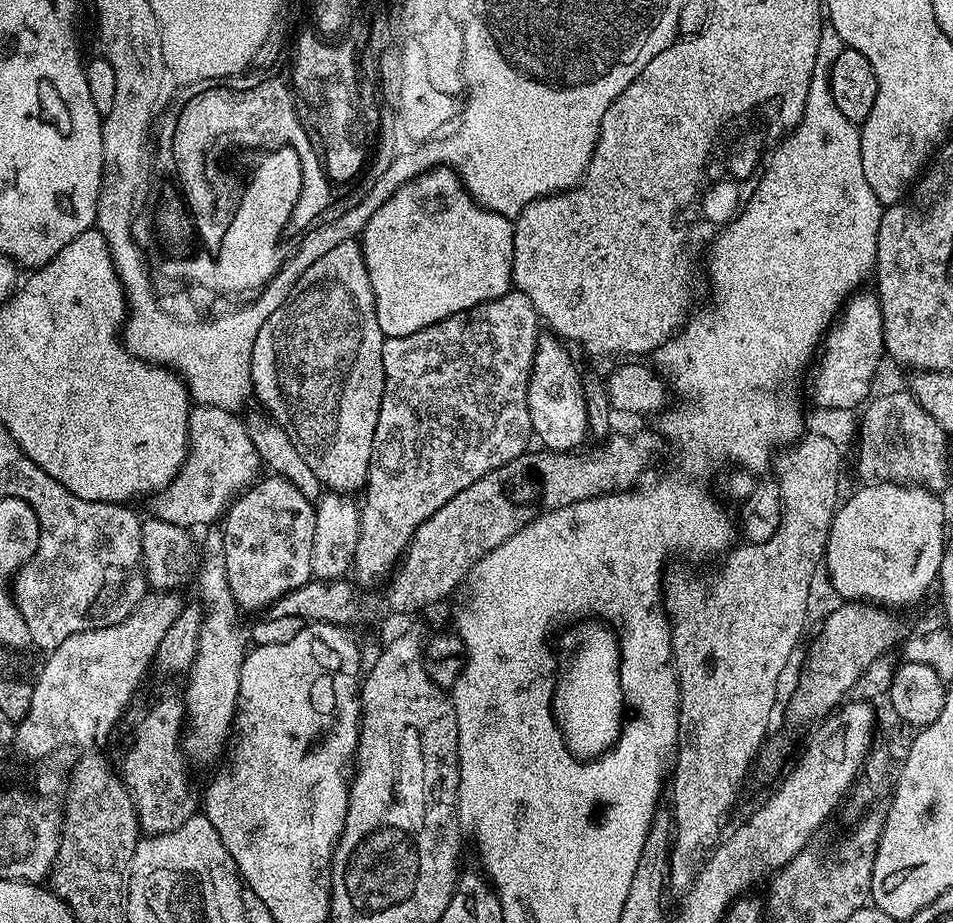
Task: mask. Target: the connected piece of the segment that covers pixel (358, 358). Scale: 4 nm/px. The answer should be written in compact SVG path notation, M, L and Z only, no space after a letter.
M347 240L322 254L298 278L292 294L258 330L252 355L252 390L273 420L290 434L290 442L302 454L310 470L318 474L325 489L356 494L368 483L370 450L374 446L374 426L384 393L382 346L385 337L378 326L374 290L366 270L364 255L356 240Z

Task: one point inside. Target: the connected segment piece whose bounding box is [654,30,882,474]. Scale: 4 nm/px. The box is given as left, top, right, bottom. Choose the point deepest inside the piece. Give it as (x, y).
(781, 276)

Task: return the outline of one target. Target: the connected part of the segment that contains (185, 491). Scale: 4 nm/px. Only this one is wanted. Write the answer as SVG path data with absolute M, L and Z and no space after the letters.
M205 404L193 407L188 414L188 456L178 475L161 492L151 497L151 515L162 522L177 524L189 530L195 529L195 524L213 525L225 513L237 493L257 479L256 471L261 471L261 468L258 454L244 430L244 421L237 413Z

